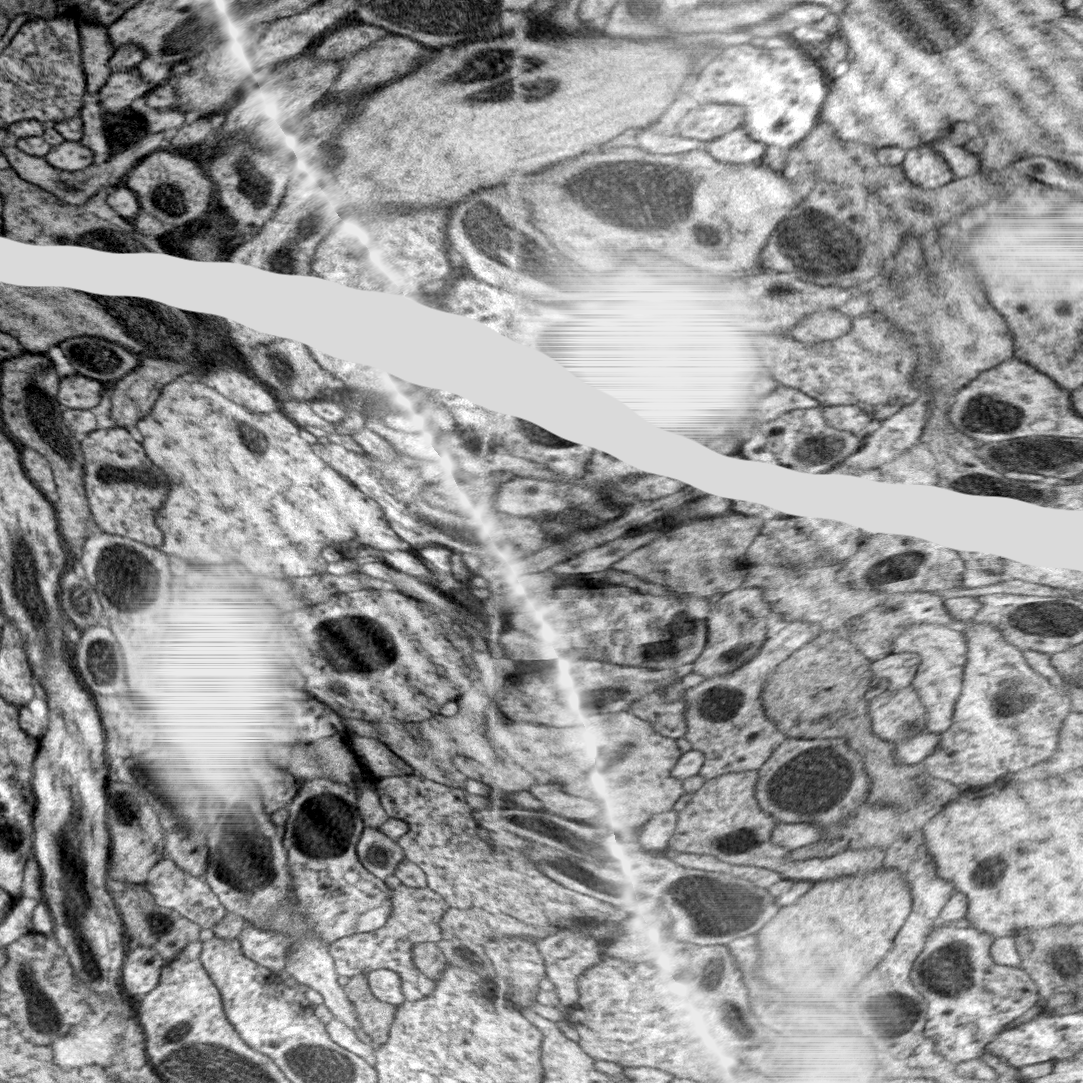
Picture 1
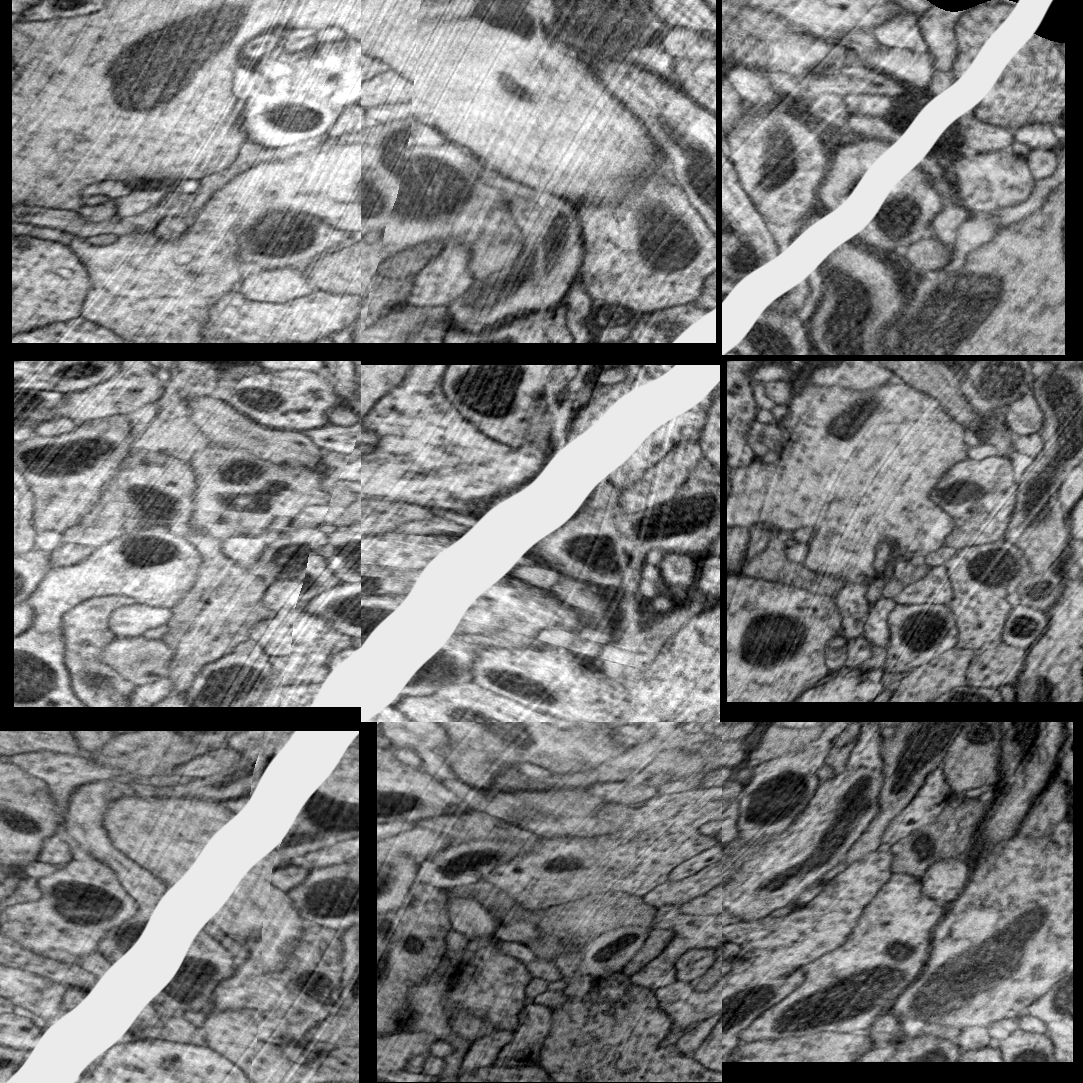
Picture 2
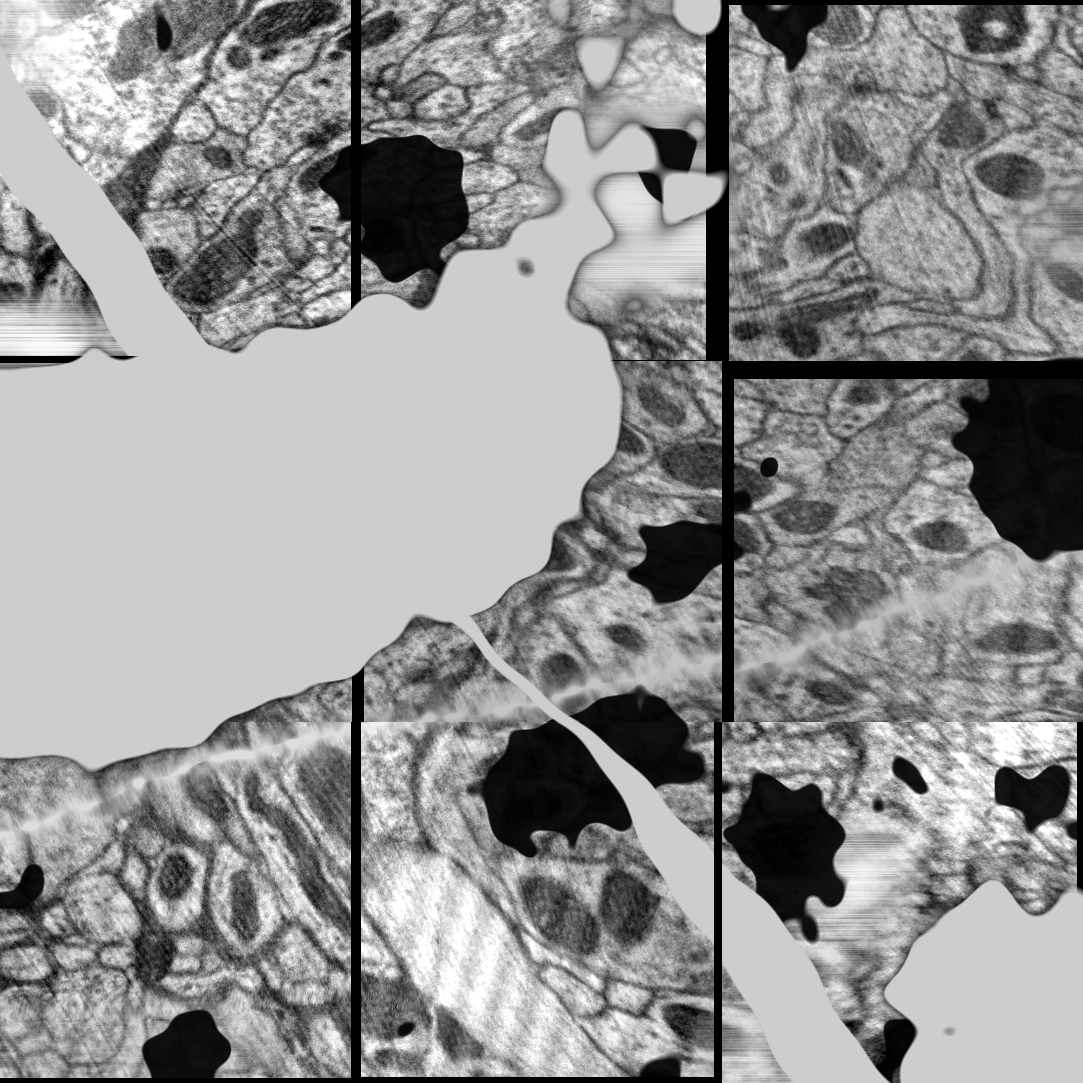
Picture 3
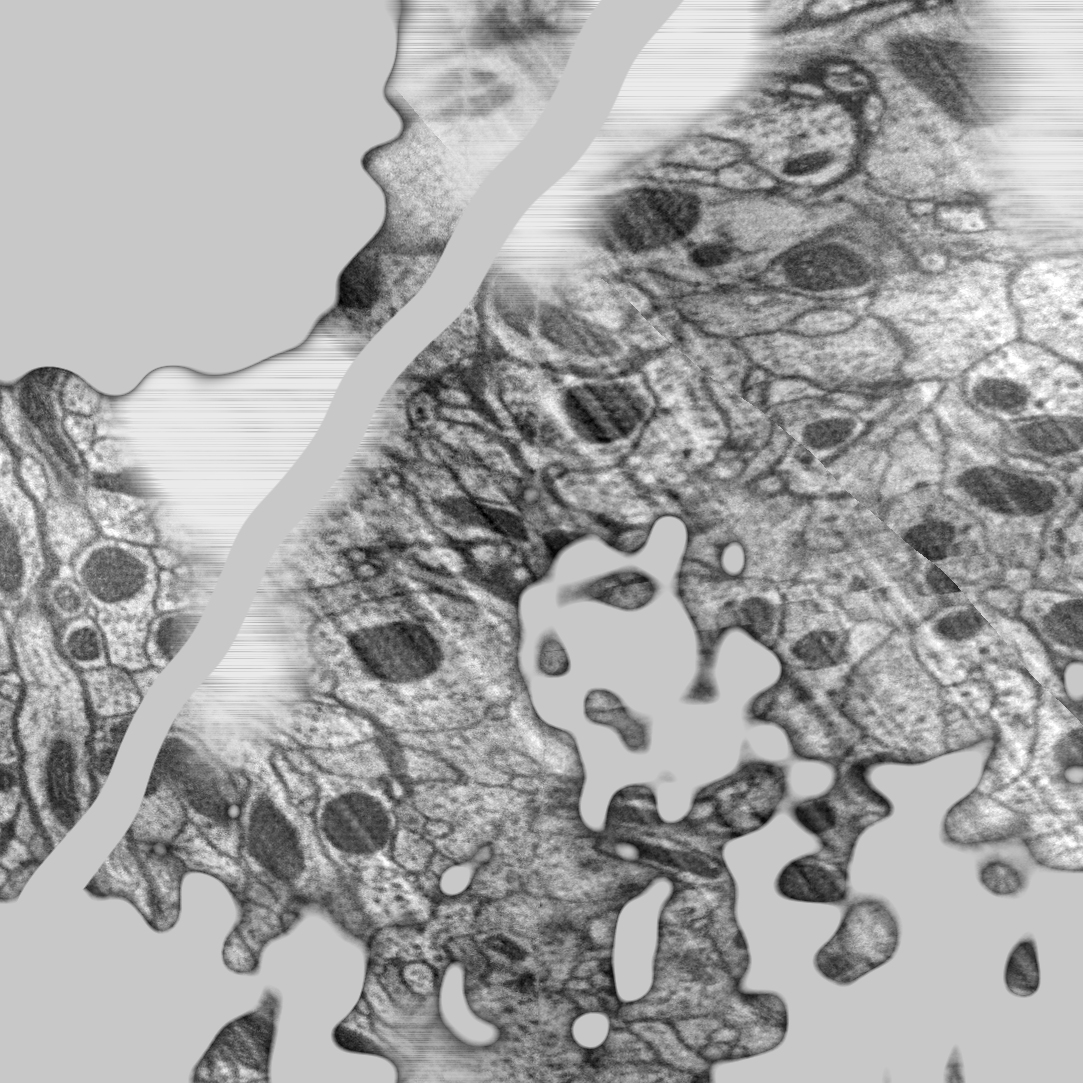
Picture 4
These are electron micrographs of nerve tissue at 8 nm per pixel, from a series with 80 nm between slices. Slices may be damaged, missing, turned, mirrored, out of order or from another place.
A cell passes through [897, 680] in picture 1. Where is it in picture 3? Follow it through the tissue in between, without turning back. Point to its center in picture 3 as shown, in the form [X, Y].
[958, 473]

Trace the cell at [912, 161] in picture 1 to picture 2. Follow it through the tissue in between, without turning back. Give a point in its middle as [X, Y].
[130, 206]

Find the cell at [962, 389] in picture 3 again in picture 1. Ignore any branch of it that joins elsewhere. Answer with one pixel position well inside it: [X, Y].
[940, 674]

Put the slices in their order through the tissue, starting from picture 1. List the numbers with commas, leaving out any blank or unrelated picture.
1, 4, 2, 3

